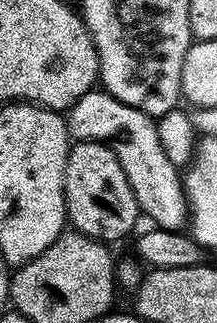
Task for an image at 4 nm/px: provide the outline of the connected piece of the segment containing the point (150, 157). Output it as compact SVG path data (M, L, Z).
M90 91L68 110L67 124L69 136L74 142L104 141L108 145L115 159L119 159L119 167L123 167L123 175L127 175L127 183L131 183L131 191L135 191L138 210L144 216L146 213L156 228L170 231L186 228L190 212L185 190L182 189L183 179L178 166L167 159L163 145L159 143L159 131L154 118L120 102L106 91Z

